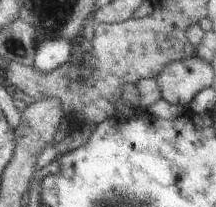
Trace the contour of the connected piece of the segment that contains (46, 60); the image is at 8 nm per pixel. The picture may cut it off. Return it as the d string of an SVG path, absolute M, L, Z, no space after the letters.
M62 36L41 38L35 51L33 66L42 73L54 71L70 60L71 42L73 41Z

